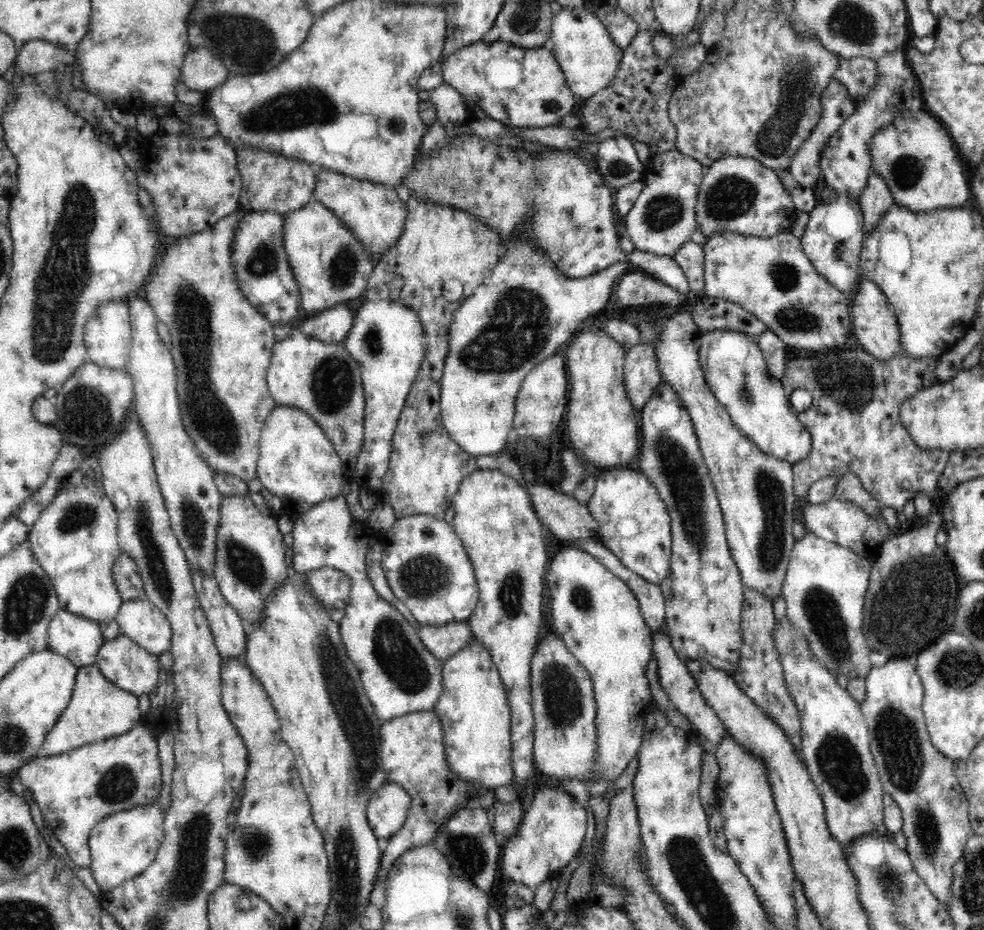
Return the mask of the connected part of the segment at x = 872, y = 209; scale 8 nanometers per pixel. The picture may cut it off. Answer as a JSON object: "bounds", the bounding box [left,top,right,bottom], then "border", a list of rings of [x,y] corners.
{"bounds":[859,171,895,233],"border":[[[876,171],[869,176],[859,203],[863,212],[865,233],[871,231],[882,215],[895,203],[890,187]]]}

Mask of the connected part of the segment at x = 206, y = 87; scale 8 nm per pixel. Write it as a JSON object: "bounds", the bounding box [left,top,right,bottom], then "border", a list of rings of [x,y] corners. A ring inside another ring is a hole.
{"bounds":[181,48,229,91],"border":[[[192,48],[181,67],[182,82],[194,91],[211,91],[226,82],[229,71],[222,61],[207,48]]]}

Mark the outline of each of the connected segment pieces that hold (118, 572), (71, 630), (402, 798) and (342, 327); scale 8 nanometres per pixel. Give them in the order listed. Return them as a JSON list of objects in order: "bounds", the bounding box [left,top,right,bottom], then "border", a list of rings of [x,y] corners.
[{"bounds":[113,553,144,602],"border":[[[125,553],[114,562],[113,577],[123,602],[144,597],[143,580],[137,564]]]},{"bounds":[48,609,105,668],"border":[[[60,609],[48,629],[48,647],[69,658],[76,668],[95,664],[100,647],[105,643],[102,625]]]},{"bounds":[366,782,411,848],"border":[[[386,782],[370,797],[366,814],[380,848],[392,838],[409,816],[411,796],[396,783]]]},{"bounds":[297,303,354,344],"border":[[[347,303],[338,304],[302,322],[297,329],[326,344],[342,343],[352,328],[354,315]]]}]

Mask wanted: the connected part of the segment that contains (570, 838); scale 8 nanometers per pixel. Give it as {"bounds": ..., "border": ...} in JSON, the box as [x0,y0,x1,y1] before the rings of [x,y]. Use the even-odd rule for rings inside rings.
{"bounds":[502,786,588,890],"border":[[[542,786],[536,790],[532,803],[525,810],[516,835],[504,846],[502,872],[511,881],[522,882],[536,890],[544,880],[554,878],[575,857],[583,846],[588,828],[586,824],[588,820],[584,808],[568,791],[561,786]]]}

